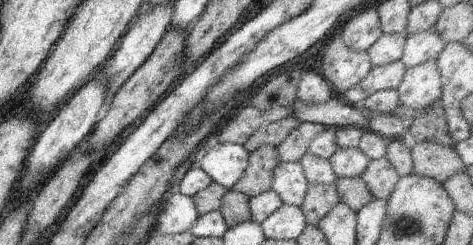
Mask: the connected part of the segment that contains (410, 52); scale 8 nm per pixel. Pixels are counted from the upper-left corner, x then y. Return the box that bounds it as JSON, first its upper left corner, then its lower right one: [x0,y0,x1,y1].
[401,26,445,68]

